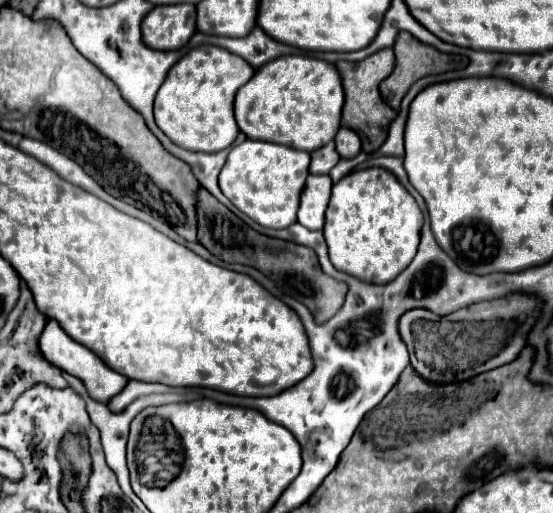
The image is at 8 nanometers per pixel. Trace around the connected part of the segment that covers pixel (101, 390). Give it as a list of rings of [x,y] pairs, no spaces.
[[[48,321],[42,337],[40,337],[40,351],[42,355],[56,367],[60,367],[62,371],[68,371],[72,375],[76,375],[78,379],[84,379],[84,385],[88,387],[88,393],[94,399],[100,399],[102,403],[106,403],[112,395],[116,395],[116,391],[124,389],[124,383],[128,383],[128,379],[116,371],[112,371],[98,355],[94,355],[90,349],[86,349],[84,345],[76,343],[70,335],[66,335],[66,331],[60,327],[58,321]]]

